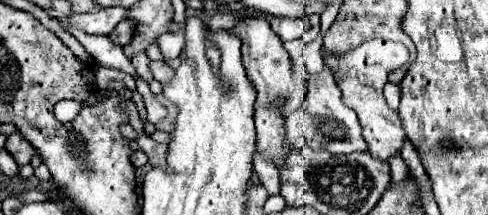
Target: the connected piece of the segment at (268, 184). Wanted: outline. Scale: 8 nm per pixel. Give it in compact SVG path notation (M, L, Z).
M260 149L254 151L254 171L260 177L260 183L266 187L266 191L270 195L276 195L280 191L280 179L278 179L278 169L272 163L272 159L268 159Z

